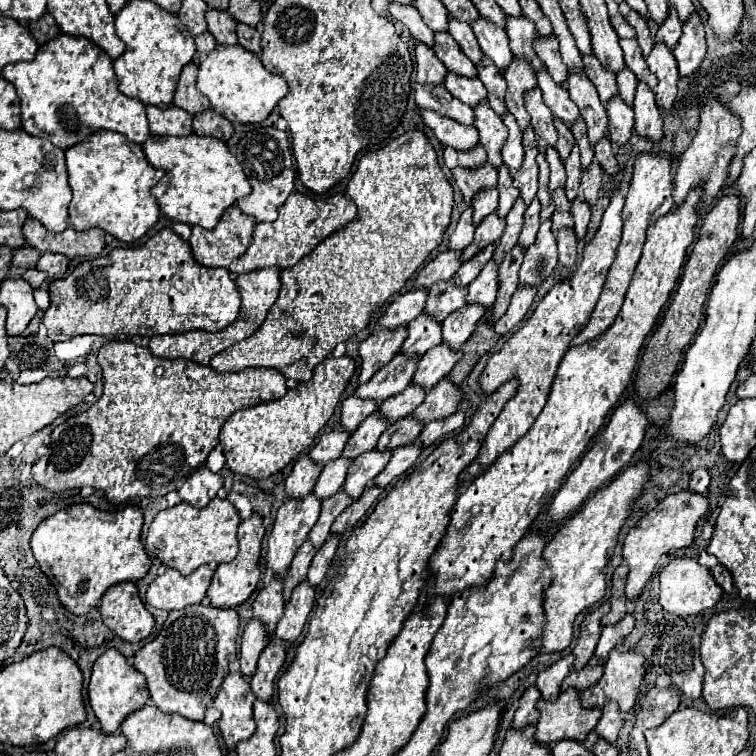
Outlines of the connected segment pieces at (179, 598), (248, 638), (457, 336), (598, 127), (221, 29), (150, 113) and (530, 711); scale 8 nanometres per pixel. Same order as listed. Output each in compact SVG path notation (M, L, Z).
M209 565L199 567L191 575L181 575L177 569L167 567L153 579L147 589L147 603L157 609L185 609L187 605L201 603L211 583L213 569Z
M251 619L243 631L243 637L241 637L239 663L241 663L243 677L251 677L255 673L257 659L267 643L269 641L267 641L267 633L263 631L263 625L257 619Z
M465 305L463 309L451 313L443 323L443 343L449 345L453 351L461 349L461 345L471 337L479 319L485 315L481 305Z
M569 73L567 91L569 91L573 103L581 109L581 115L587 123L587 135L589 135L591 145L595 145L599 139L607 137L607 109L599 101L599 95L595 93L595 87L591 85L591 81L587 81L587 75Z
M209 9L207 11L207 29L211 31L211 35L215 37L217 43L223 45L237 45L237 21L223 9Z
M147 105L147 119L153 135L189 135L193 131L193 117L175 105L169 105L167 109Z
M529 687L523 695L521 695L521 699L519 699L519 709L515 711L515 717L513 717L513 729L517 729L517 731L521 731L521 729L527 729L529 725L535 725L537 723L537 717L539 717L539 713L537 713L537 709L535 709L535 703L539 701L539 691L537 691L537 687Z

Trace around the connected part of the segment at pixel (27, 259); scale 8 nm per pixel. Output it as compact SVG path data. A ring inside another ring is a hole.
M25 245L23 249L15 249L13 259L11 259L11 269L7 271L9 277L21 277L25 273L25 269L35 267L39 257L41 257L41 251L35 249L35 247Z

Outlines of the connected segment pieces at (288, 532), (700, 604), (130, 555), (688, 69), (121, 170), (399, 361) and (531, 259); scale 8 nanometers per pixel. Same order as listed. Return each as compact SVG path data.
M311 493L303 499L289 499L277 511L273 531L267 539L265 567L273 575L285 577L299 545L307 541L311 527L315 525L321 511L321 501Z
M675 557L659 575L661 579L661 605L677 615L695 615L703 609L715 607L723 589L719 589L711 571L697 563L693 557Z
M75 503L45 519L31 537L31 551L43 573L51 577L65 609L75 615L99 605L103 593L123 581L139 581L147 575L151 559L141 543L143 511L127 505L117 511L101 511L89 503Z
M693 13L683 23L683 35L673 49L673 55L677 57L681 77L689 77L703 63L703 57L707 55L707 45L705 45L703 23L697 13Z
M93 133L91 141L83 141L65 151L69 185L73 199L69 203L69 221L77 231L99 227L119 241L131 243L141 239L159 219L159 205L149 195L161 173L153 169L141 147L127 141L121 133Z
M397 353L395 359L391 359L385 367L381 367L367 383L355 389L355 397L383 403L385 399L401 393L411 383L415 369L417 361L411 361L405 355Z
M551 219L543 221L535 243L525 251L523 265L519 267L519 285L541 287L557 265L557 245L551 233Z

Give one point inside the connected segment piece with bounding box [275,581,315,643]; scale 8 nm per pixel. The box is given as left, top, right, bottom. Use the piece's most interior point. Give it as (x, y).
(297, 610)

